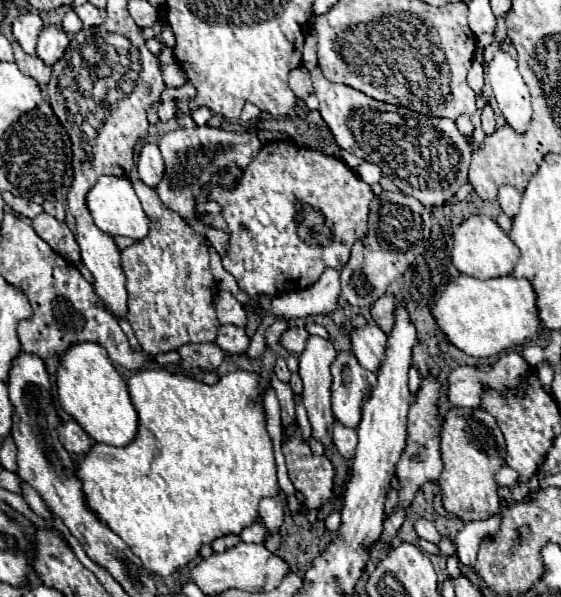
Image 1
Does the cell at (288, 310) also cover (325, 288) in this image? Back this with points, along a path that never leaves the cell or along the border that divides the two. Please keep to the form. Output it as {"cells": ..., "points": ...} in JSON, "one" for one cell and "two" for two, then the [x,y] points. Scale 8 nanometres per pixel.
{"cells":"one","points":[[309,305]]}

